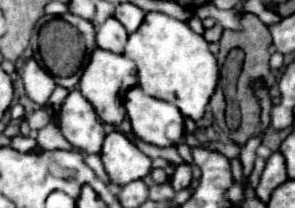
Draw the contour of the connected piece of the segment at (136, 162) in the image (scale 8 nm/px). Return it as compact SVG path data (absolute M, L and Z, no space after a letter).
M119 131L107 133L101 149L101 159L109 179L115 185L127 185L131 181L143 179L151 171L151 159Z

